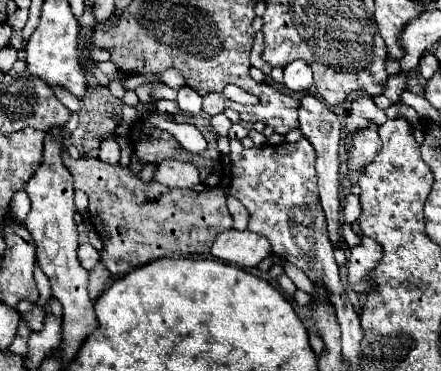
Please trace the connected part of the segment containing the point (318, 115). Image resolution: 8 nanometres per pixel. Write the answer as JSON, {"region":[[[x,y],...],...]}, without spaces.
{"region":[[[305,94],[301,98],[299,104],[299,128],[303,132],[303,136],[313,144],[315,152],[317,152],[317,184],[319,184],[319,198],[321,198],[321,206],[325,210],[327,216],[327,228],[329,228],[329,238],[333,244],[337,244],[339,240],[339,158],[337,158],[337,150],[339,150],[339,138],[341,138],[341,124],[339,118],[333,114],[333,110],[323,104],[317,96],[313,94]]]}

